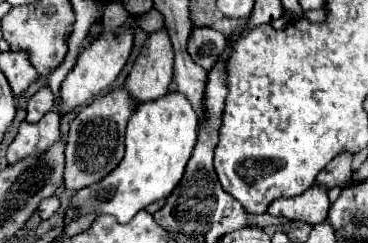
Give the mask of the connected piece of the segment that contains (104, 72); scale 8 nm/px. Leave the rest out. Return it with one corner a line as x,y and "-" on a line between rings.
126,28
122,34
116,34
114,38
98,38
94,40
86,52
82,52
74,64
74,68
68,72
68,76
62,82
60,88
60,102
58,102
58,110
60,112
70,112
76,106
84,104
86,100
94,98
100,94
100,90
108,88
120,74
120,70
124,68
130,52
134,46
134,30

